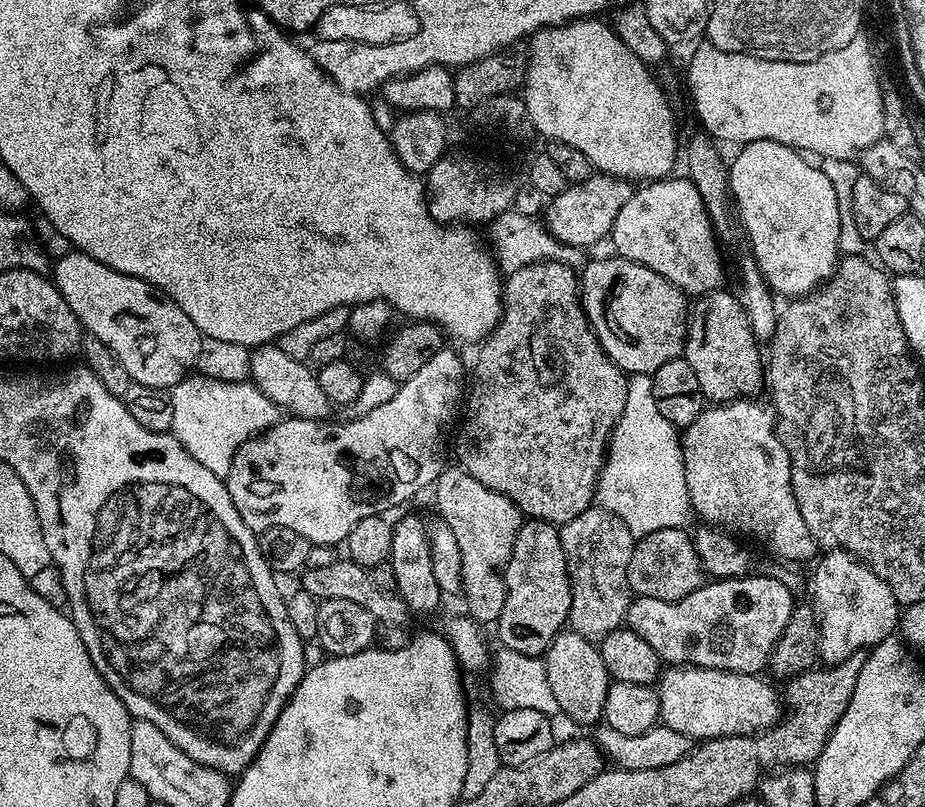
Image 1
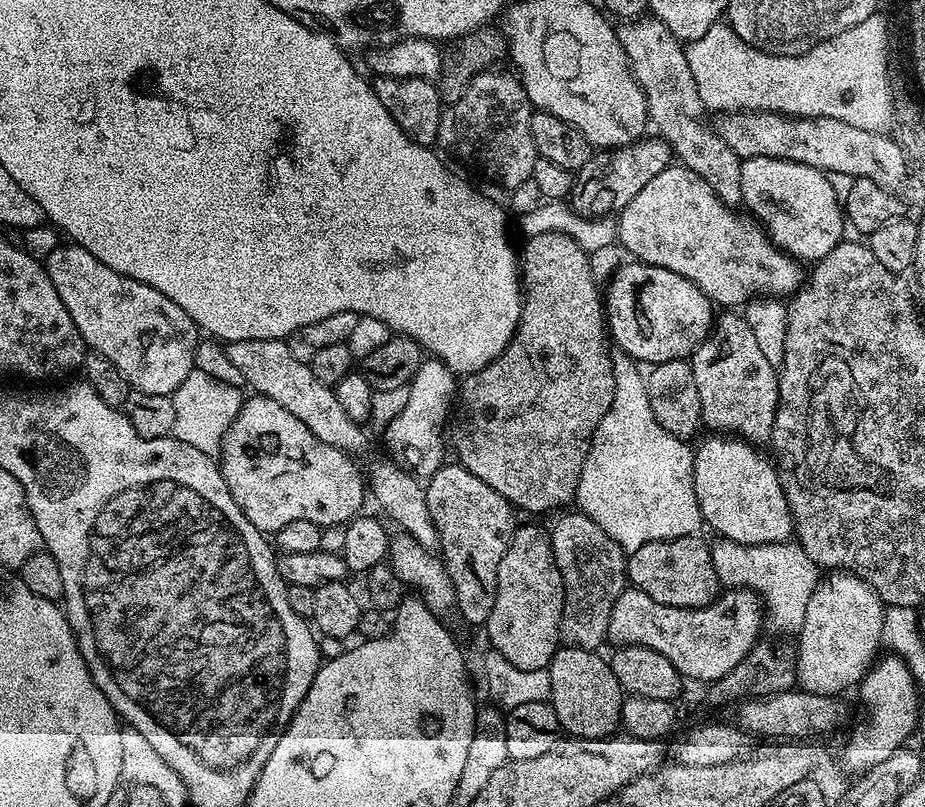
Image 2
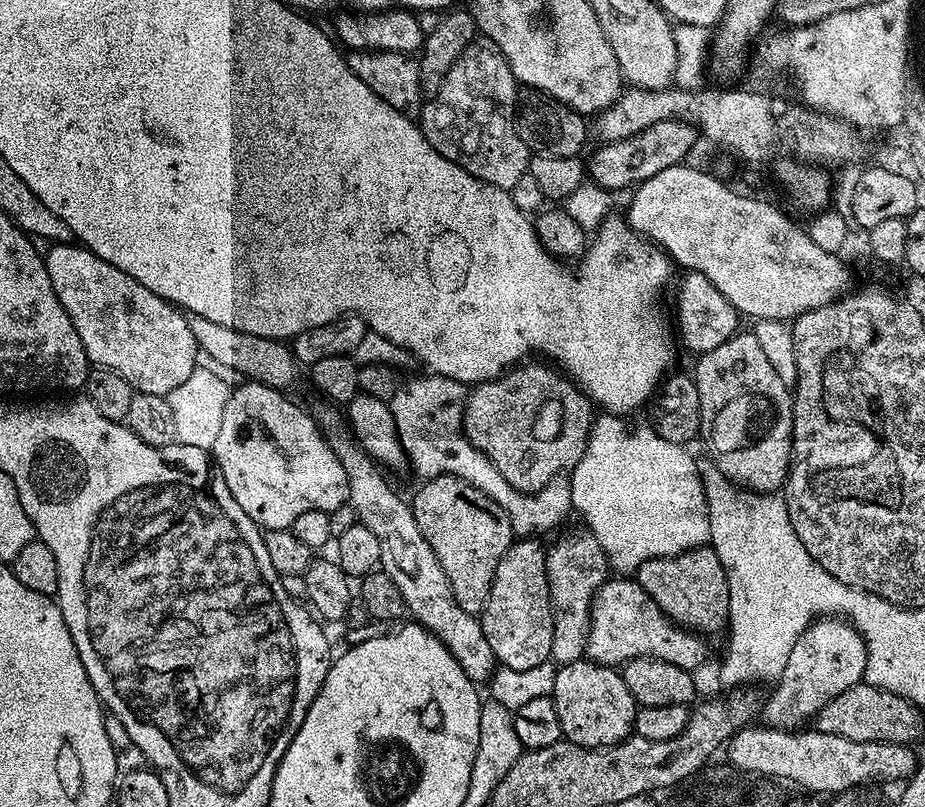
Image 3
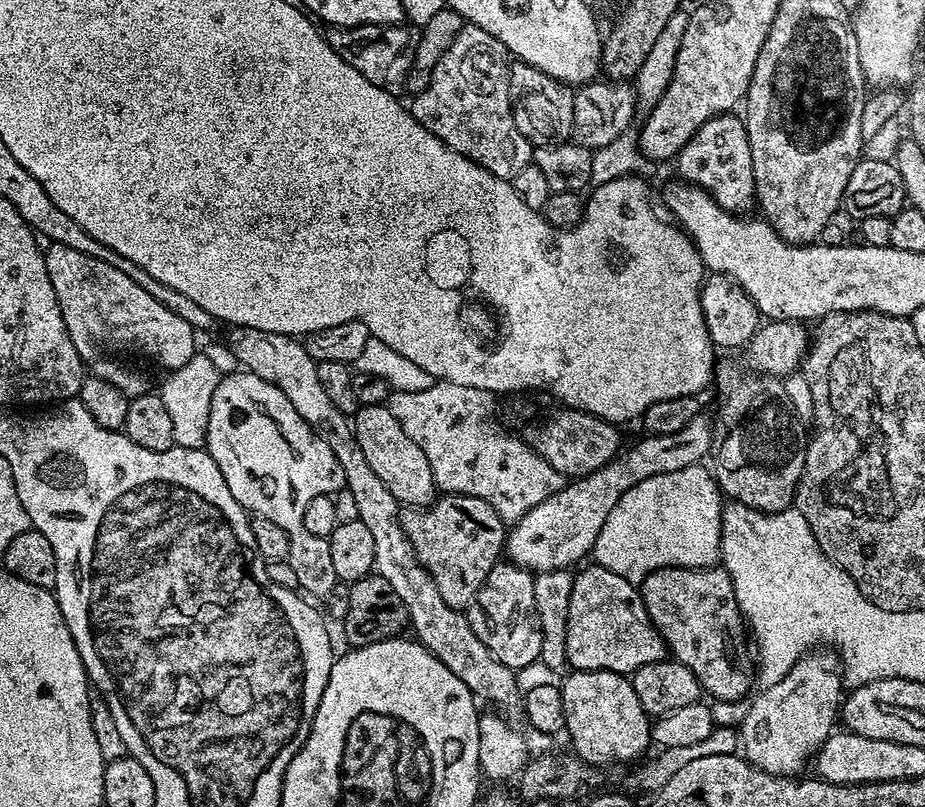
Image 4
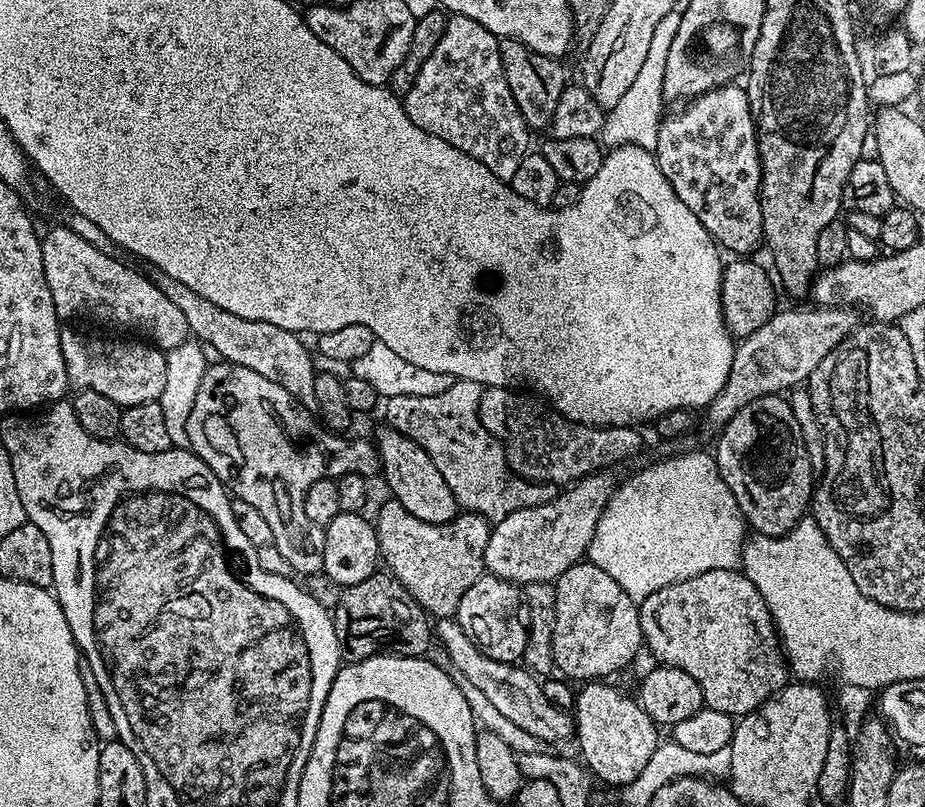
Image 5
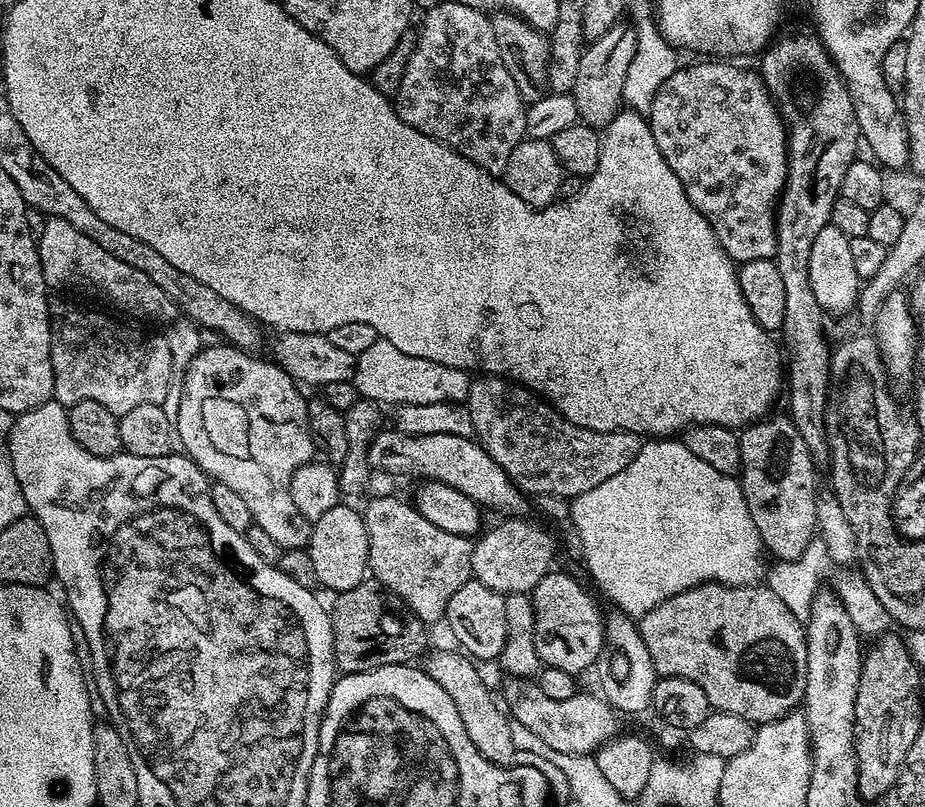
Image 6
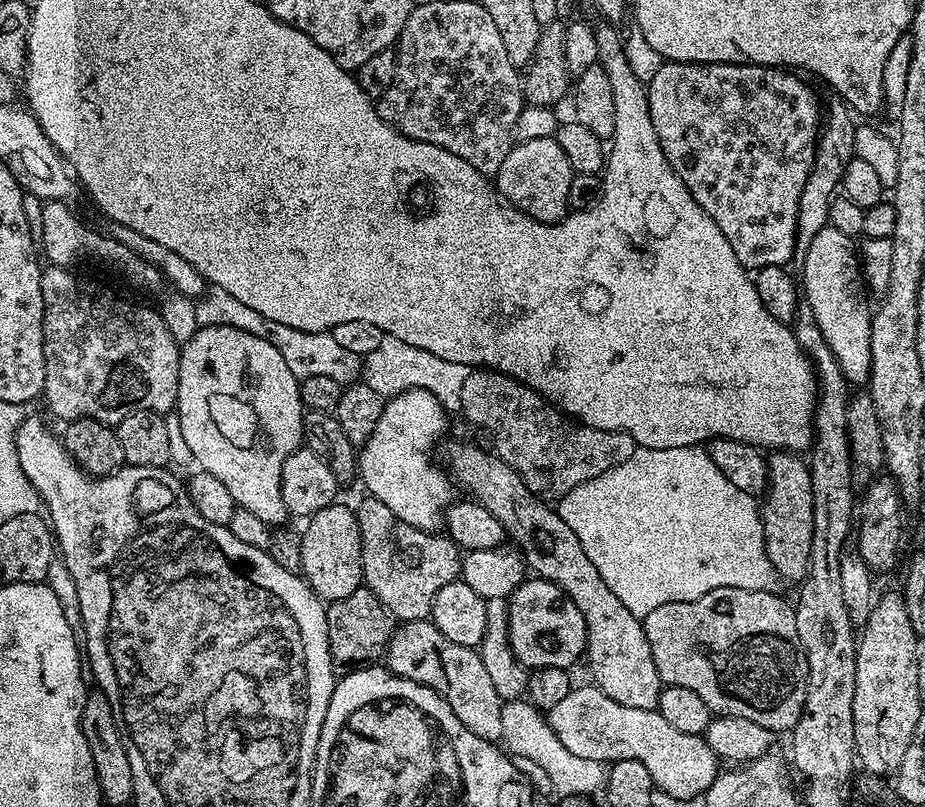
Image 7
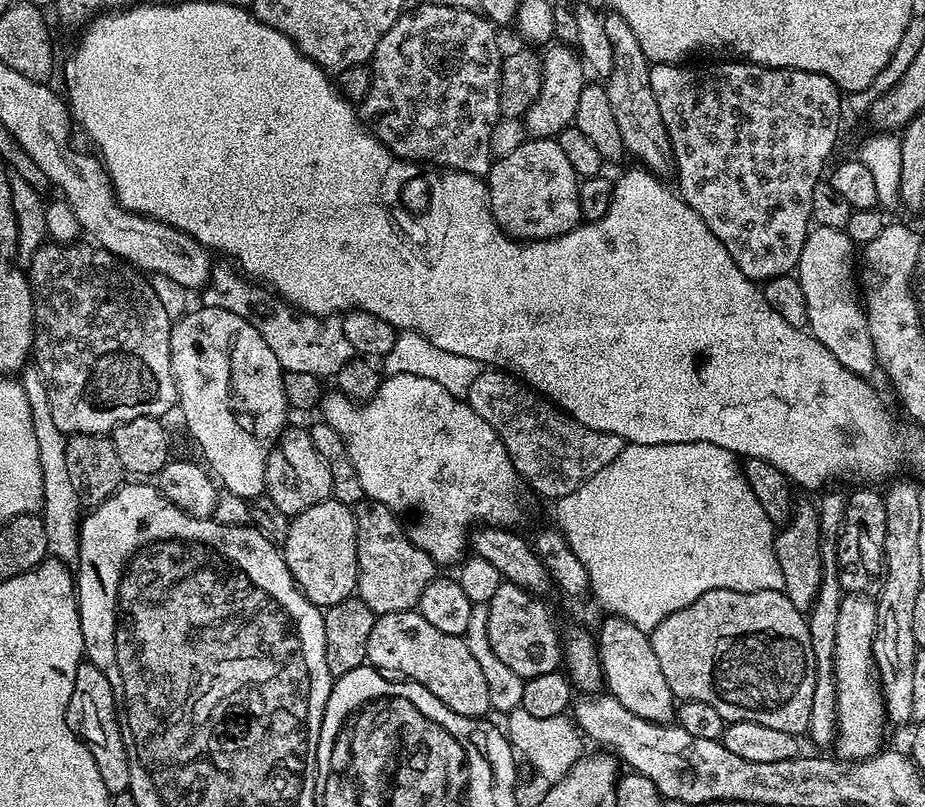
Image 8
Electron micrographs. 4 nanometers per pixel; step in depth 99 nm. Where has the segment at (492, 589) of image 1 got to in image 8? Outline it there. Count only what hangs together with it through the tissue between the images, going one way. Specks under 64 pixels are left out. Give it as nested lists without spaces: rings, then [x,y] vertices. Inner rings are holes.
[[[359,500],[354,506],[356,514],[356,549],[358,574],[355,595],[359,596],[377,616],[411,612],[422,598],[422,590],[438,575],[438,566],[411,538],[397,513],[377,500]]]

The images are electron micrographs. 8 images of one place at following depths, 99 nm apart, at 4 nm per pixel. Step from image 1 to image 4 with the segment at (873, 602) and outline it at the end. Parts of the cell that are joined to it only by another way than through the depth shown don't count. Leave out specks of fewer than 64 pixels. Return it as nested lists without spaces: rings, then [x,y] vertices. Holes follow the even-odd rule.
[[[809,651],[807,656],[802,657],[792,667],[790,674],[786,674],[782,678],[782,682],[774,682],[774,686],[763,689],[759,693],[761,696],[753,695],[751,697],[748,713],[745,714],[744,721],[738,725],[742,755],[749,763],[771,775],[789,778],[799,777],[803,773],[800,771],[807,764],[809,767],[810,761],[837,727],[838,717],[842,712],[842,691],[840,692],[842,676],[837,669],[836,672],[832,669],[834,666],[837,667],[837,664],[837,657],[831,651]]]

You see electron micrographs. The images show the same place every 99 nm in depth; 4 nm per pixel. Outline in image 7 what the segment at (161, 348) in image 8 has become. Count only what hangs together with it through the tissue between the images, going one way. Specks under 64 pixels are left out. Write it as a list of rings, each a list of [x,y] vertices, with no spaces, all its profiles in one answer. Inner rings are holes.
[[[48,266],[41,271],[40,274],[40,289],[42,290],[42,302],[44,303],[44,361],[46,362],[46,378],[44,379],[44,390],[42,393],[42,400],[48,403],[48,408],[54,415],[60,419],[60,422],[67,422],[69,420],[77,420],[78,418],[94,418],[103,424],[111,424],[113,426],[120,423],[122,418],[126,418],[135,412],[159,412],[161,414],[171,413],[176,406],[176,395],[178,394],[178,370],[180,369],[180,350],[181,345],[170,334],[170,330],[166,330],[166,322],[162,322],[159,311],[155,307],[143,308],[140,304],[131,304],[128,300],[123,300],[120,296],[115,296],[108,288],[99,288],[96,284],[83,284],[78,277],[75,276],[75,271],[66,268],[57,268],[55,266]]]

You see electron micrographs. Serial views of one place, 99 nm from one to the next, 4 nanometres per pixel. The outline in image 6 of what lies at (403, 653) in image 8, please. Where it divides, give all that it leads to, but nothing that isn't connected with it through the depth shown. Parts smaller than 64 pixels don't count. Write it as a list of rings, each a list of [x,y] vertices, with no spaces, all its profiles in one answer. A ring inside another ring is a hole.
[[[429,651],[428,661],[426,661],[426,656],[422,664],[424,672],[430,678],[434,678],[434,682],[438,682],[438,686],[442,686],[446,694],[450,694],[450,702],[458,706],[462,726],[466,726],[466,734],[470,734],[470,742],[474,742],[478,754],[482,754],[482,758],[495,764],[511,765],[516,752],[514,737],[510,735],[510,726],[513,721],[509,713],[498,703],[497,697],[495,700],[491,690],[484,685],[484,680],[480,677],[479,670],[476,669],[479,667],[463,651],[455,651]]]

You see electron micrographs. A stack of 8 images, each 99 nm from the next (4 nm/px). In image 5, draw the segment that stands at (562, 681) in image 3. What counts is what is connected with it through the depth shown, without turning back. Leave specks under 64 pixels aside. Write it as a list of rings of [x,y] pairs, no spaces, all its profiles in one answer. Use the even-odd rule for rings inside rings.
[[[588,682],[574,696],[574,740],[580,743],[583,763],[597,781],[623,786],[638,778],[661,743],[658,726],[642,710],[639,699],[627,696],[612,682]]]

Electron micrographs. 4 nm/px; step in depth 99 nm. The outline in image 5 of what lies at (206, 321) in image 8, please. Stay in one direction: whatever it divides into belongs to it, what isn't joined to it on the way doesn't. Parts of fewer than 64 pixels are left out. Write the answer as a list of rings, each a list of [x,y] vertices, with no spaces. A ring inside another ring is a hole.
[[[221,362],[206,370],[188,423],[188,448],[210,466],[235,499],[250,502],[250,506],[257,508],[258,514],[262,514],[270,525],[276,549],[286,557],[286,562],[290,562],[293,573],[301,572],[304,576],[319,573],[324,567],[324,530],[306,518],[304,498],[308,487],[314,486],[315,480],[325,475],[324,468],[331,464],[333,440],[315,419],[308,420],[308,416],[309,409],[300,407],[286,389],[278,386],[278,382],[270,382],[270,378],[254,374],[254,370],[246,370],[246,366]]]

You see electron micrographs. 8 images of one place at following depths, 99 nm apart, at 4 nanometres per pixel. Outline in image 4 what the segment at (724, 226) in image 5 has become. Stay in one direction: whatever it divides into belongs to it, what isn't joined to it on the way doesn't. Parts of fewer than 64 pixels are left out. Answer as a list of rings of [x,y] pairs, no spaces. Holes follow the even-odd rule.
[[[725,114],[710,118],[682,146],[682,150],[674,158],[674,165],[680,171],[679,179],[687,182],[703,192],[708,192],[728,212],[747,213],[748,207],[753,207],[756,198],[756,183],[754,182],[754,166],[750,158],[750,138],[743,119],[736,114]]]

